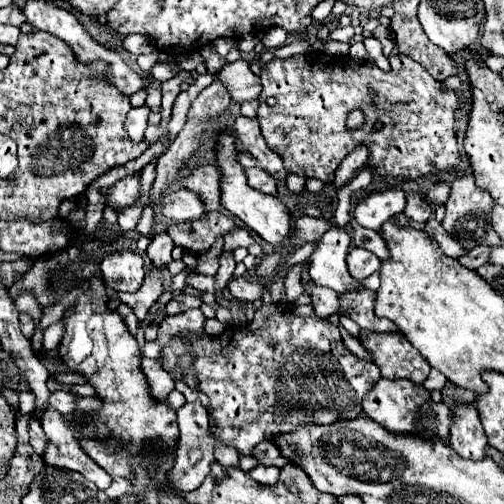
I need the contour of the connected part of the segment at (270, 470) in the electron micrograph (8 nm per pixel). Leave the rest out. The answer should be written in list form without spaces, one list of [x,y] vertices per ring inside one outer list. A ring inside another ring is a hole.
[[[257,465],[253,471],[249,471],[249,475],[261,483],[261,485],[273,485],[279,479],[279,467],[265,467],[265,465]]]

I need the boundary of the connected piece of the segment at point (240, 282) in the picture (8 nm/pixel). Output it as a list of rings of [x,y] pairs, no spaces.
[[[243,277],[231,279],[231,281],[227,283],[227,287],[229,287],[229,291],[231,291],[231,295],[233,295],[235,299],[249,301],[249,303],[261,299],[261,297],[263,297],[263,291],[265,291],[265,283],[261,283],[261,281],[251,281],[251,279],[243,279]]]

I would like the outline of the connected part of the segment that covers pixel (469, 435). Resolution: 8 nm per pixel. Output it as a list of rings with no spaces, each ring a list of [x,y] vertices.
[[[457,407],[453,411],[451,421],[451,447],[463,459],[485,459],[487,453],[487,437],[481,427],[479,415],[475,407]]]

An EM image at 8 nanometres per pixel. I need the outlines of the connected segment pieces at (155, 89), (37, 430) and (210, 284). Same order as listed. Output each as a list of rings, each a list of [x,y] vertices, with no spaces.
[[[156,79],[150,82],[147,86],[147,98],[145,104],[151,109],[152,112],[160,113],[161,99],[162,99],[162,83]]]
[[[31,415],[31,421],[29,421],[29,441],[31,441],[31,447],[41,455],[43,447],[45,447],[45,435],[43,435],[41,423],[33,415]]]
[[[189,275],[189,277],[187,277],[187,285],[193,287],[193,289],[197,289],[197,291],[213,293],[215,279],[213,279],[213,277],[207,277],[207,275]]]

